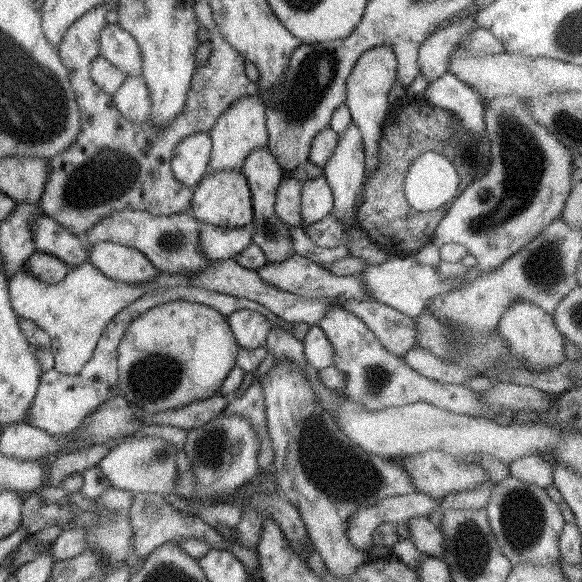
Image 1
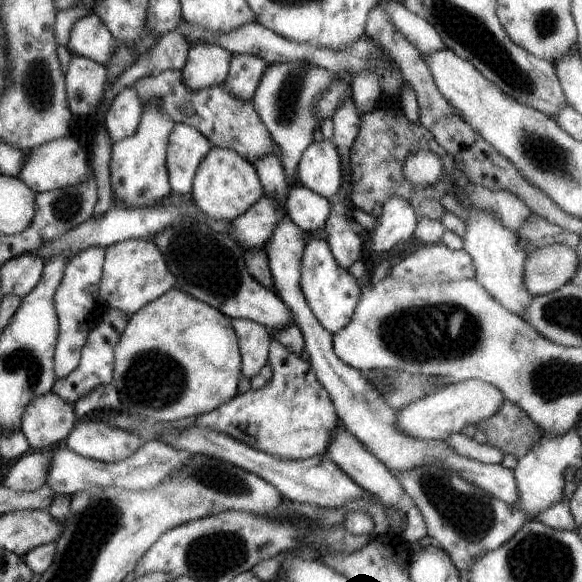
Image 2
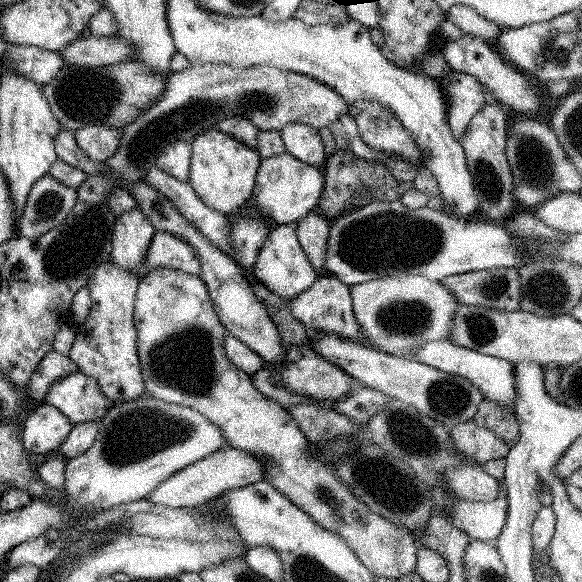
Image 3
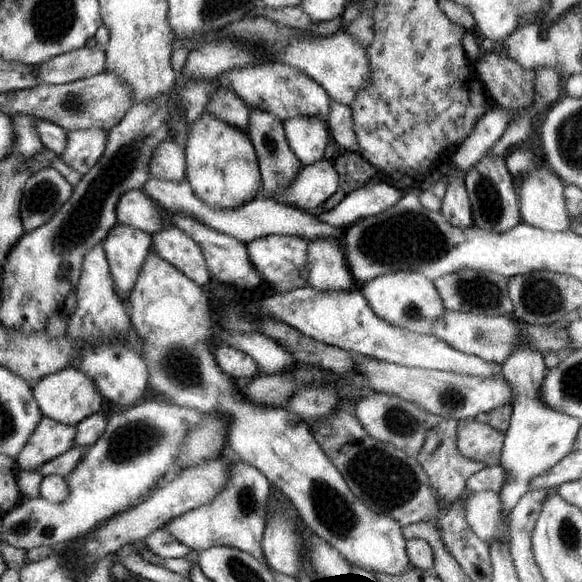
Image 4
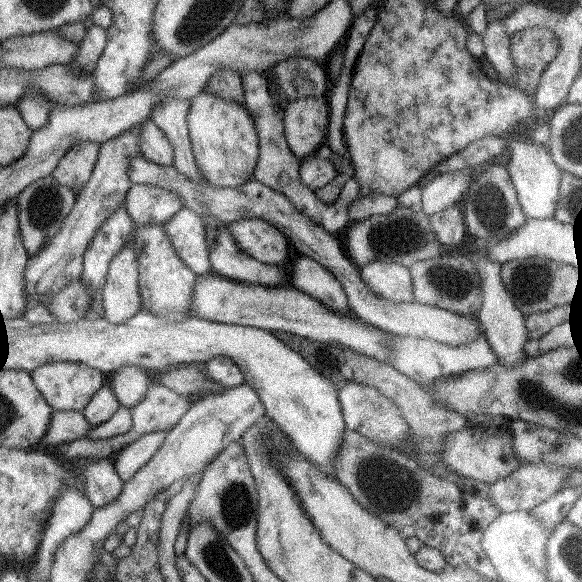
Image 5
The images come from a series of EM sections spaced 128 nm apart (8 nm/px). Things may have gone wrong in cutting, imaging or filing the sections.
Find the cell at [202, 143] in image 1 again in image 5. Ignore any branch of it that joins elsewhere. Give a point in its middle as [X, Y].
[154, 146]

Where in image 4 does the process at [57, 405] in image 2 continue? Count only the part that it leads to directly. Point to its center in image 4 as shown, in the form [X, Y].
[49, 440]

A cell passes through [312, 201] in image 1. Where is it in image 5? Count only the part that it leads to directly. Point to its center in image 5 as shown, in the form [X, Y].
[306, 119]

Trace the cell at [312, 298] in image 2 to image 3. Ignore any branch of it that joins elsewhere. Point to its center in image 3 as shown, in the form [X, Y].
[281, 266]

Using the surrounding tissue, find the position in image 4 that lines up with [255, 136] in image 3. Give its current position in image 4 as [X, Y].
[257, 141]

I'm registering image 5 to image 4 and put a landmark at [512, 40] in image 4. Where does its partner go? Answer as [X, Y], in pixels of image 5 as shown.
[512, 37]

